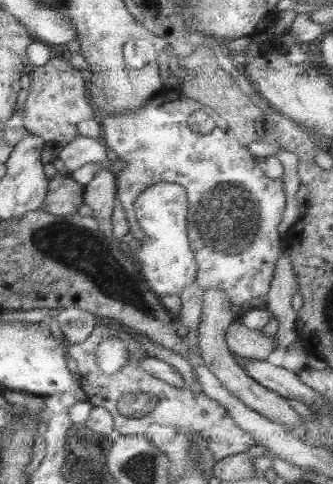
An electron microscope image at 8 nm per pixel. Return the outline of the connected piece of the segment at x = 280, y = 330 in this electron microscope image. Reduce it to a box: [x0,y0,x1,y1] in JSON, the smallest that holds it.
[264,253,298,350]

